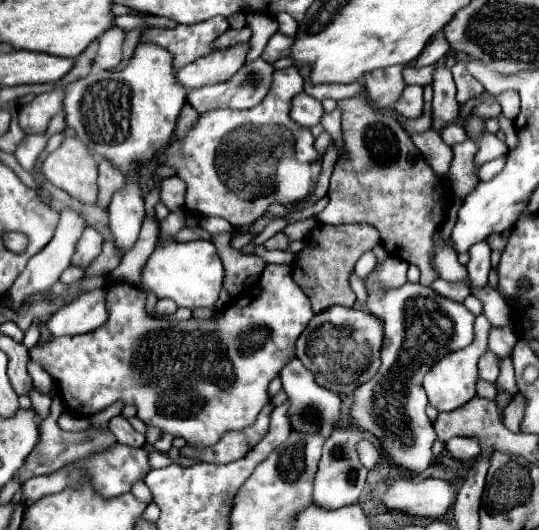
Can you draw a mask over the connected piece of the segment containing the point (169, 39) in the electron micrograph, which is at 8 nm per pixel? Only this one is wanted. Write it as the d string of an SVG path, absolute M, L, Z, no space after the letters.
M214 16L212 20L204 20L194 26L180 24L174 30L166 28L148 28L140 34L140 42L150 42L166 48L174 56L174 70L208 56L216 48L214 40L230 28L228 20L222 16Z

